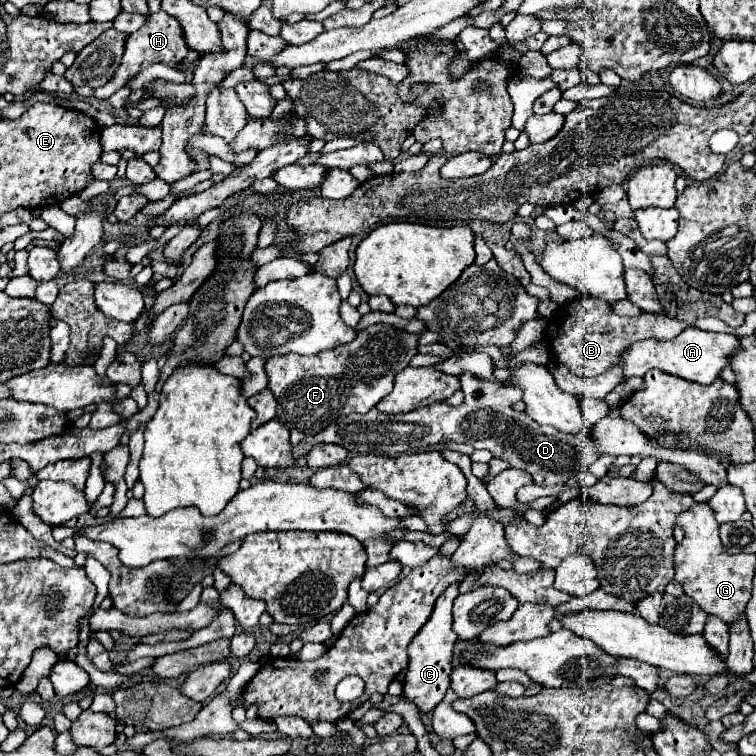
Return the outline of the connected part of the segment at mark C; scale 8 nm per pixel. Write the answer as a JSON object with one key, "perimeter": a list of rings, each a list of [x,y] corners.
{"perimeter":[[[460,584],[448,586],[448,590],[440,594],[440,598],[436,600],[432,618],[428,618],[428,622],[420,628],[420,634],[416,634],[416,638],[408,646],[410,664],[408,664],[408,674],[404,682],[404,696],[408,700],[414,700],[420,712],[428,712],[436,708],[450,686],[452,648],[454,648],[454,642],[458,640],[458,636],[452,630],[452,602],[458,596],[458,588]]]}

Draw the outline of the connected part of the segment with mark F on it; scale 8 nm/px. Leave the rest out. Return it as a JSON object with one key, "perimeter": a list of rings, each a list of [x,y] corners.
{"perimeter":[[[374,324],[366,330],[358,332],[358,338],[350,344],[338,346],[334,350],[326,350],[314,356],[300,356],[300,354],[286,354],[286,356],[274,356],[266,362],[266,374],[268,374],[268,390],[278,400],[278,422],[282,422],[288,430],[300,430],[304,434],[316,434],[316,430],[324,430],[328,422],[336,422],[338,418],[344,418],[352,412],[368,412],[374,408],[384,396],[392,392],[394,376],[408,366],[410,358],[418,352],[418,334],[408,334],[404,330],[398,330],[388,324]]]}

